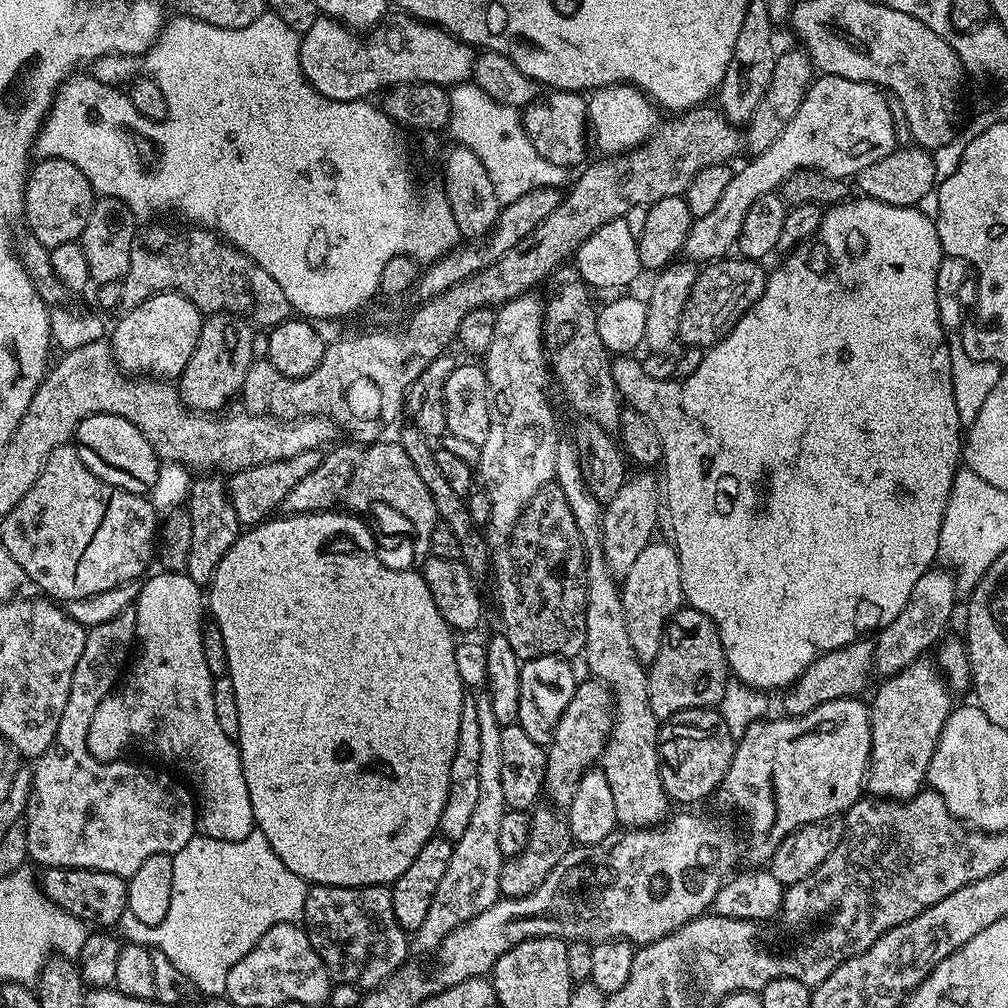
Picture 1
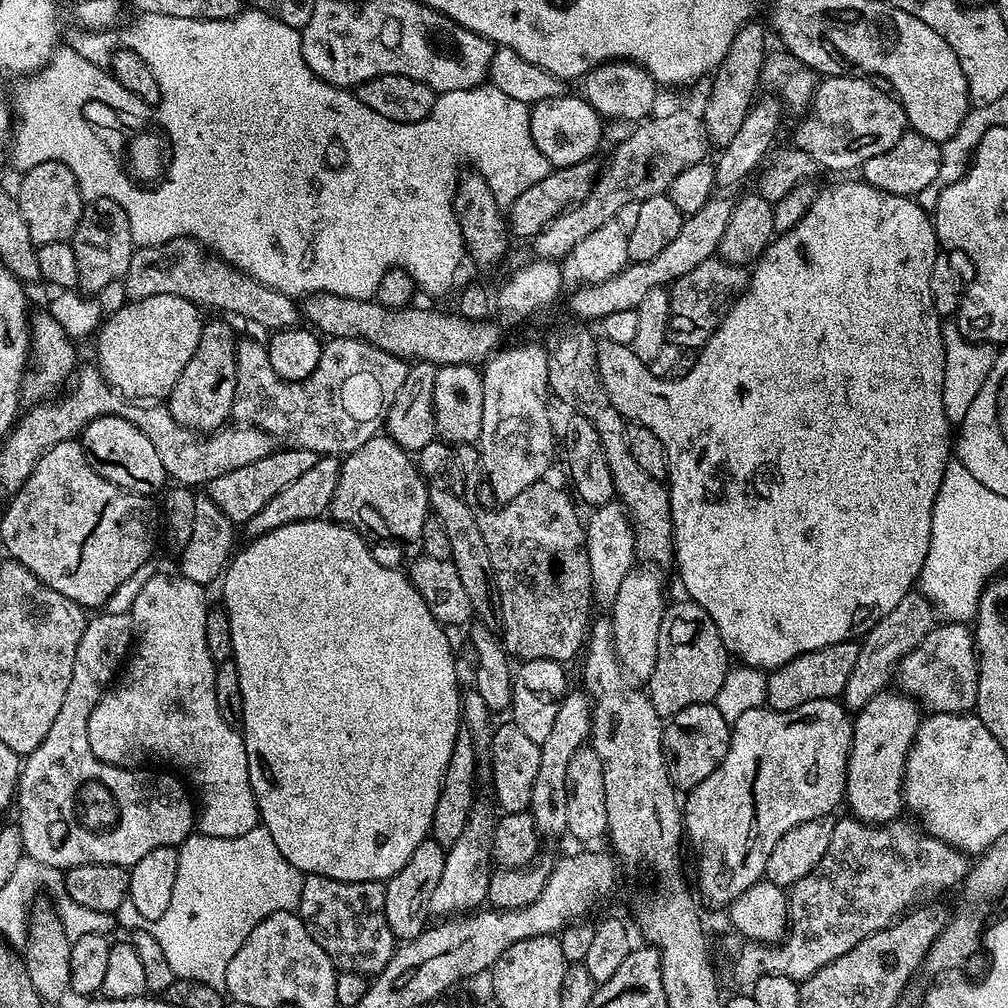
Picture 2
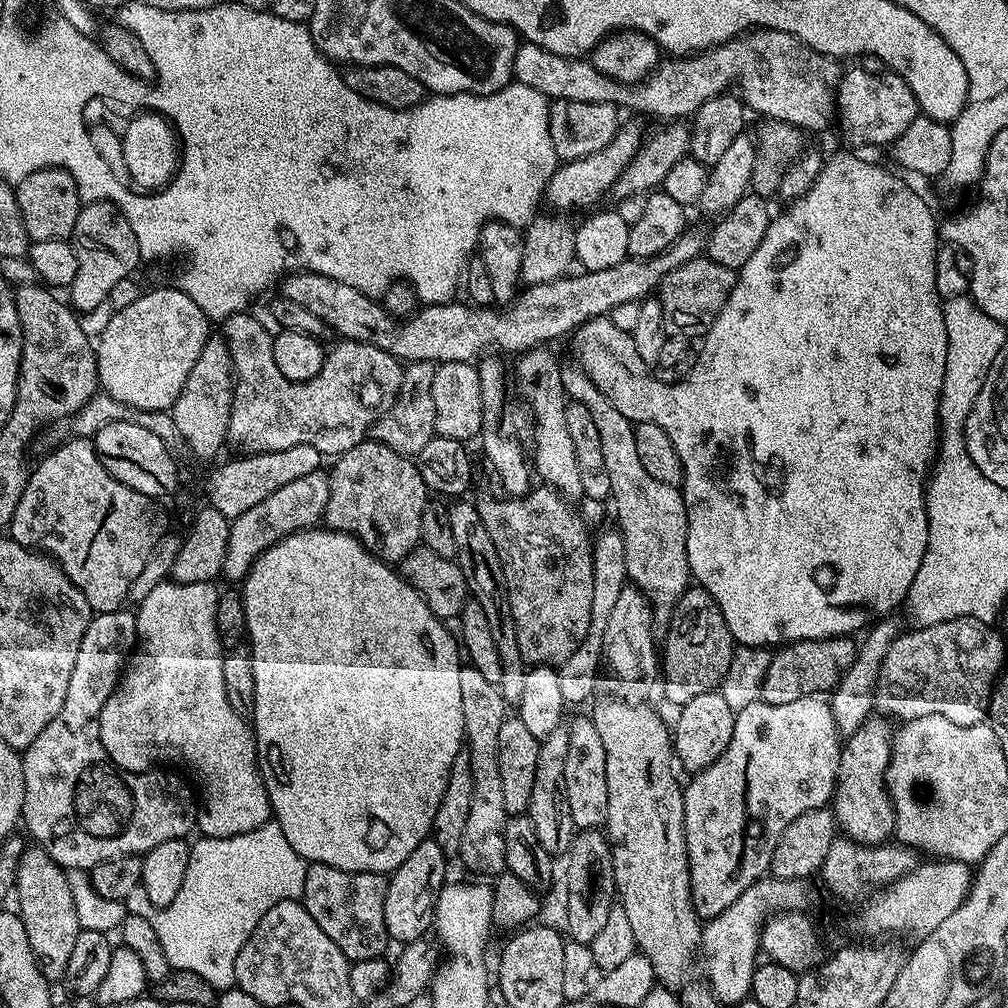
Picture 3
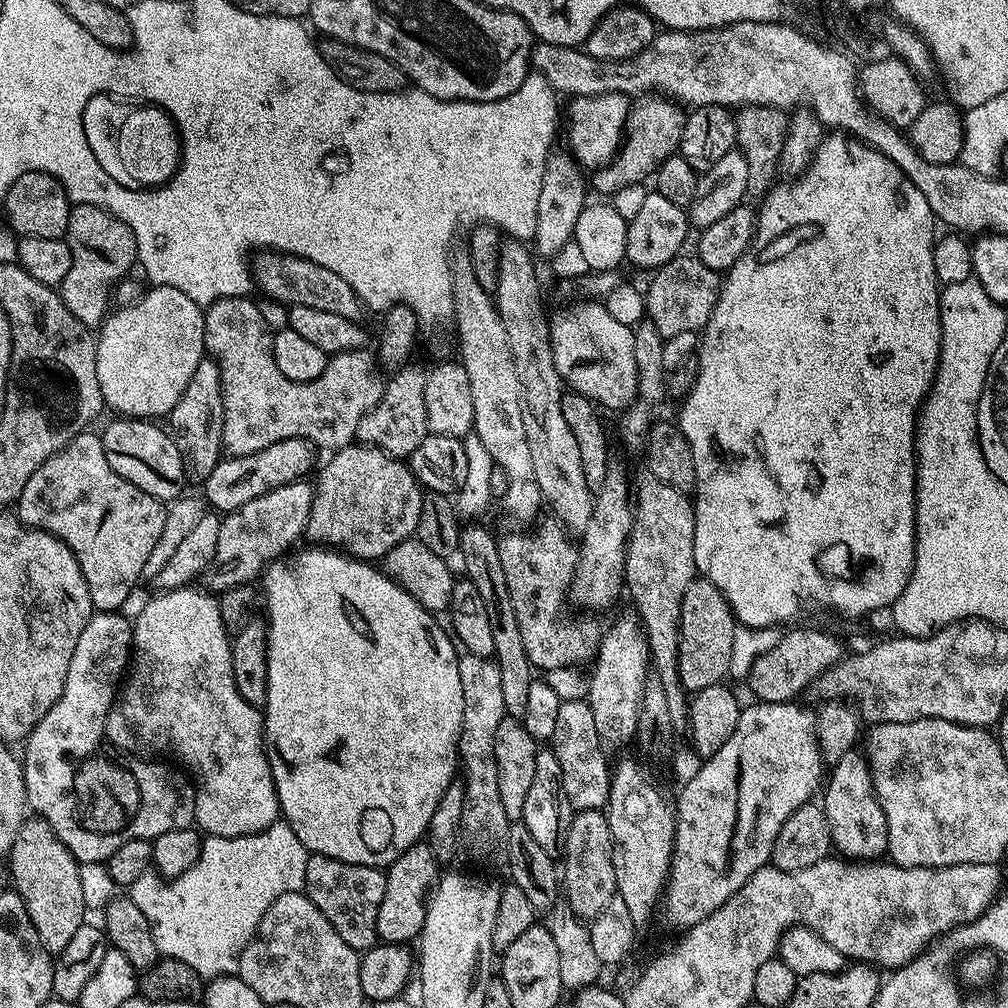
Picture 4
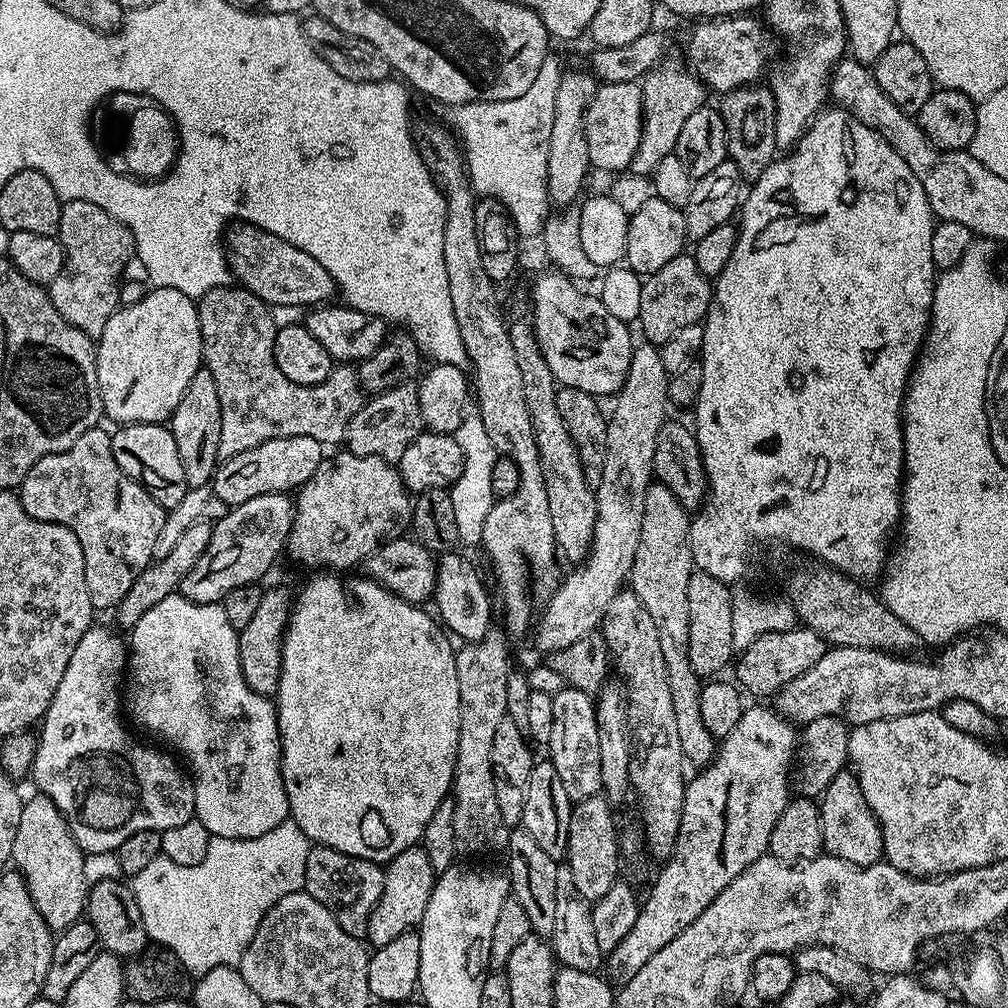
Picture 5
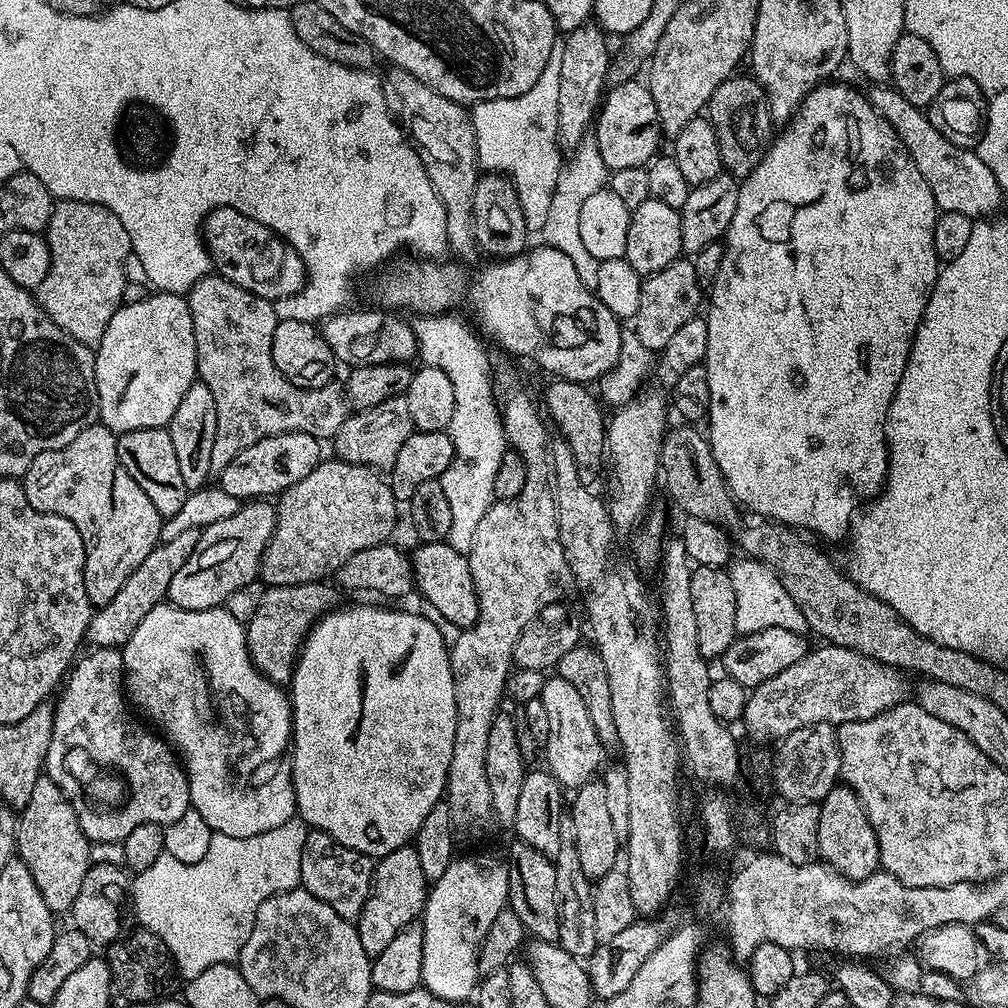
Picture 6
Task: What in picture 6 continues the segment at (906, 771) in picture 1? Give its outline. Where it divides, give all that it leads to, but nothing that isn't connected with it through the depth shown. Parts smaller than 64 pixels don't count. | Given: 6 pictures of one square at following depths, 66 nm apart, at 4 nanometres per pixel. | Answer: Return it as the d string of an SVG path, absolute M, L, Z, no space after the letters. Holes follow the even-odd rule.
M843 782L837 783L836 787L830 790L830 794L826 794L826 798L819 801L818 807L820 810L818 814L819 859L834 869L839 876L845 876L848 880L861 880L874 875L880 868L880 847L874 830L866 818L864 807L858 802L858 798L852 793L851 788Z

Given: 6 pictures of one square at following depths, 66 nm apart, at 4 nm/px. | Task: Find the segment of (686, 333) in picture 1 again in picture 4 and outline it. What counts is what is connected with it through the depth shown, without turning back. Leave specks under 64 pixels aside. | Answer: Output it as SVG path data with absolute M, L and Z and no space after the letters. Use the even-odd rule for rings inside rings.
M681 254L651 273L644 306L647 319L654 322L658 334L665 338L687 332L699 333L710 322L720 297L721 273L704 266L696 254Z

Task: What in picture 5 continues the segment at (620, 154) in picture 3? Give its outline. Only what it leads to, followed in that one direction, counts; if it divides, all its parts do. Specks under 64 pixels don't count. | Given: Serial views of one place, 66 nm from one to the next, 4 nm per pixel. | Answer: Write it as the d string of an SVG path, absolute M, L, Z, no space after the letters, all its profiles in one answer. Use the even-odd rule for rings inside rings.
M661 59L655 68L650 69L647 76L643 77L642 87L644 89L644 125L642 126L642 142L632 159L631 172L651 176L652 171L662 162L662 158L673 155L678 142L678 134L682 130L682 125L694 114L694 110L705 107L704 92L705 85L701 84L700 77L691 70L686 70L683 63L676 60Z

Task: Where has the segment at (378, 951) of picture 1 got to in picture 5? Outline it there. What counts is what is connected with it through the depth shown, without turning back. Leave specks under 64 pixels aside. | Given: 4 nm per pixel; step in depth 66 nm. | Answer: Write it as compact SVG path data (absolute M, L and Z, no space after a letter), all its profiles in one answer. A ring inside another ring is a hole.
M321 844L309 847L303 891L318 898L318 902L330 910L346 934L357 938L367 937L368 919L382 894L383 885L384 868L372 860L354 858L350 854L342 854L342 850Z

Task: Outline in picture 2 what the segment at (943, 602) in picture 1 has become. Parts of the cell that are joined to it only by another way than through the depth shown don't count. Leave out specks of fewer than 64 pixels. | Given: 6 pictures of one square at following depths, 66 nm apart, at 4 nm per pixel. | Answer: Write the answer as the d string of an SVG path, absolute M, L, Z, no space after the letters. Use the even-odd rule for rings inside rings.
M920 590L908 592L906 598L902 598L902 602L898 602L890 614L872 625L859 641L858 662L854 666L854 674L850 674L850 682L844 687L844 707L859 710L866 706L866 702L870 702L870 698L885 691L891 685L888 684L891 680L893 683L904 656L910 654L910 650L914 650L918 642L922 642L922 638L926 638L926 634L930 634L937 624L938 612L932 607L932 601Z

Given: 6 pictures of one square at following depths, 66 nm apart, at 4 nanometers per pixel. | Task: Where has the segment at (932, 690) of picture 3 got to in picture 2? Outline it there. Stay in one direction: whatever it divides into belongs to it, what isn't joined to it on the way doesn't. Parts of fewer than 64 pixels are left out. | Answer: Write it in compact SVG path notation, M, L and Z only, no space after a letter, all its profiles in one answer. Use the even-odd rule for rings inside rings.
M944 622L933 628L922 642L910 654L906 654L898 669L898 684L907 695L915 698L925 709L932 712L971 713L976 707L980 666L978 663L978 647L973 629L964 622Z

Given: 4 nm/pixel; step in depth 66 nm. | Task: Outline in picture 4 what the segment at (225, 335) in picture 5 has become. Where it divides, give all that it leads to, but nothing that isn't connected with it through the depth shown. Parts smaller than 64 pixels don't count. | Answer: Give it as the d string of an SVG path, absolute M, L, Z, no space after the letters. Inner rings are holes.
M248 296L222 298L204 308L204 346L207 355L216 361L222 374L223 451L228 456L245 456L266 450L266 446L274 446L274 442L282 442L286 438L308 440L320 450L347 448L356 440L358 422L362 422L362 418L384 393L386 380L375 355L364 348L340 352L331 357L330 374L319 376L308 384L294 382L286 378L286 374L278 370L278 362L274 362L273 335L274 332L268 328L263 317L261 306L256 305Z

